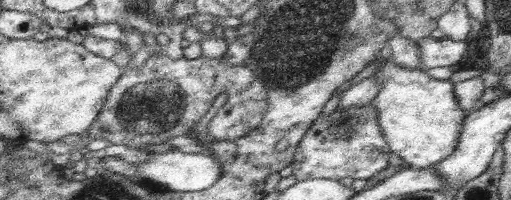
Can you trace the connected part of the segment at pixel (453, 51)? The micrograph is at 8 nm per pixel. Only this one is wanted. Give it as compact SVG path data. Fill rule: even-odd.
M426 37L417 43L420 46L422 67L453 67L459 66L459 61L467 53L468 40L455 40L449 38Z

